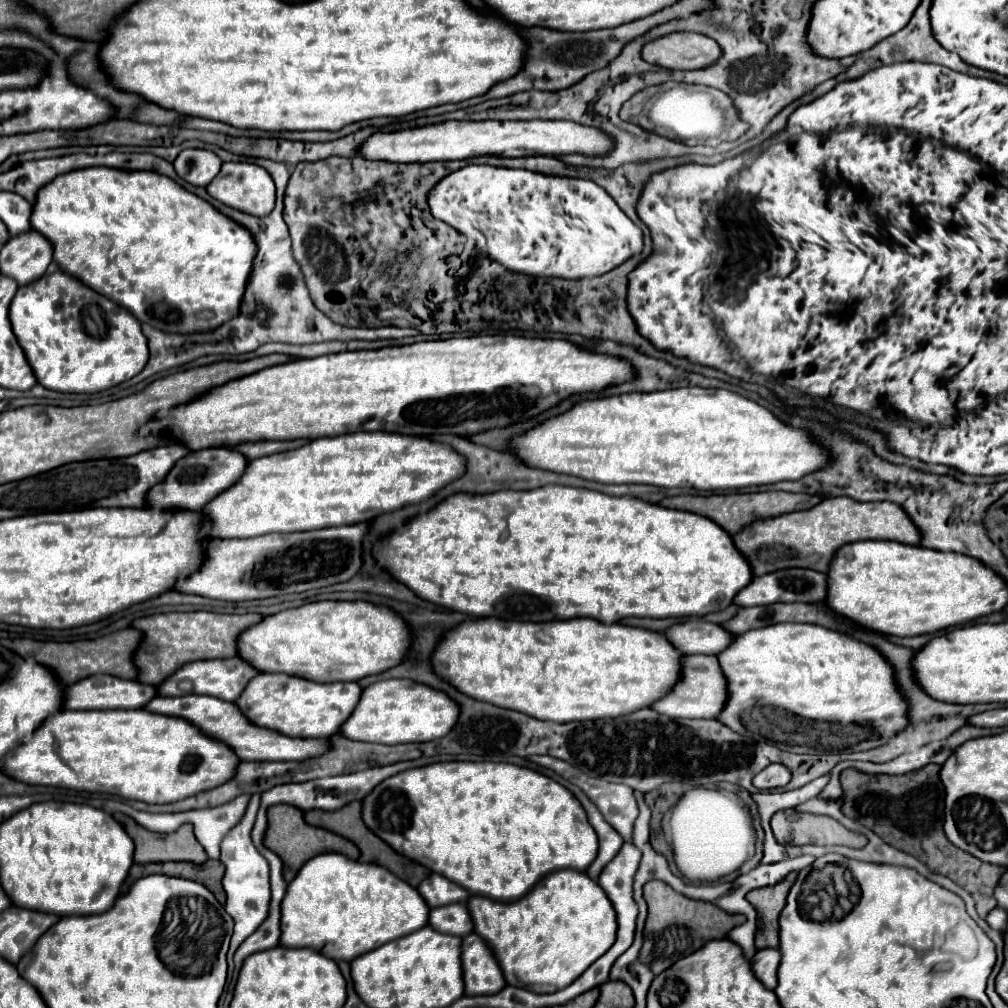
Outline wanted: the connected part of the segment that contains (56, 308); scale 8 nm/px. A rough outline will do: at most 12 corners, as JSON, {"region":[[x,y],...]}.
{"region":[[61,270],[9,320],[37,382],[95,394],[149,358],[137,318]]}

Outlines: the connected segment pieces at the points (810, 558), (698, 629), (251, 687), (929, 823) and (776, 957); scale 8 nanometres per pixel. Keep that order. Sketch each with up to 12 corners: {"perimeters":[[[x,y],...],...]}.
{"perimeters":[[[827,498],[733,536],[755,576],[827,572],[859,540],[917,546],[895,502]],[[703,620],[675,624],[665,636],[683,654],[719,654],[735,640]],[[263,672],[237,706],[287,736],[339,732],[357,682]],[[941,766],[843,770],[843,814],[951,876],[985,914],[1003,866],[943,832]],[[763,948],[751,958],[753,974],[775,990],[781,954]]]}

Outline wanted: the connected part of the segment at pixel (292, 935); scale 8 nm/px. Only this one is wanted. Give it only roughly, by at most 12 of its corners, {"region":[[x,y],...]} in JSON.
{"region":[[311,858],[281,902],[281,944],[347,960],[427,926],[379,864]]}

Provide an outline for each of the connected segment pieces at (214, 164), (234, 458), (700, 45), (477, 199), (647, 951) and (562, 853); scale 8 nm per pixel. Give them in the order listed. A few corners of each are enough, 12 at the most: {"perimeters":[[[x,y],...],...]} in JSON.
{"perimeters":[[[183,150],[173,166],[183,180],[207,186],[221,158],[211,150]],[[233,448],[183,456],[149,506],[199,510],[243,476]],[[675,32],[643,48],[669,70],[709,68],[721,56],[713,38]],[[465,166],[429,192],[511,272],[581,280],[643,250],[591,180]],[[659,880],[641,960],[655,974],[745,922]],[[503,762],[383,780],[363,820],[499,902],[599,850],[563,784]]]}

